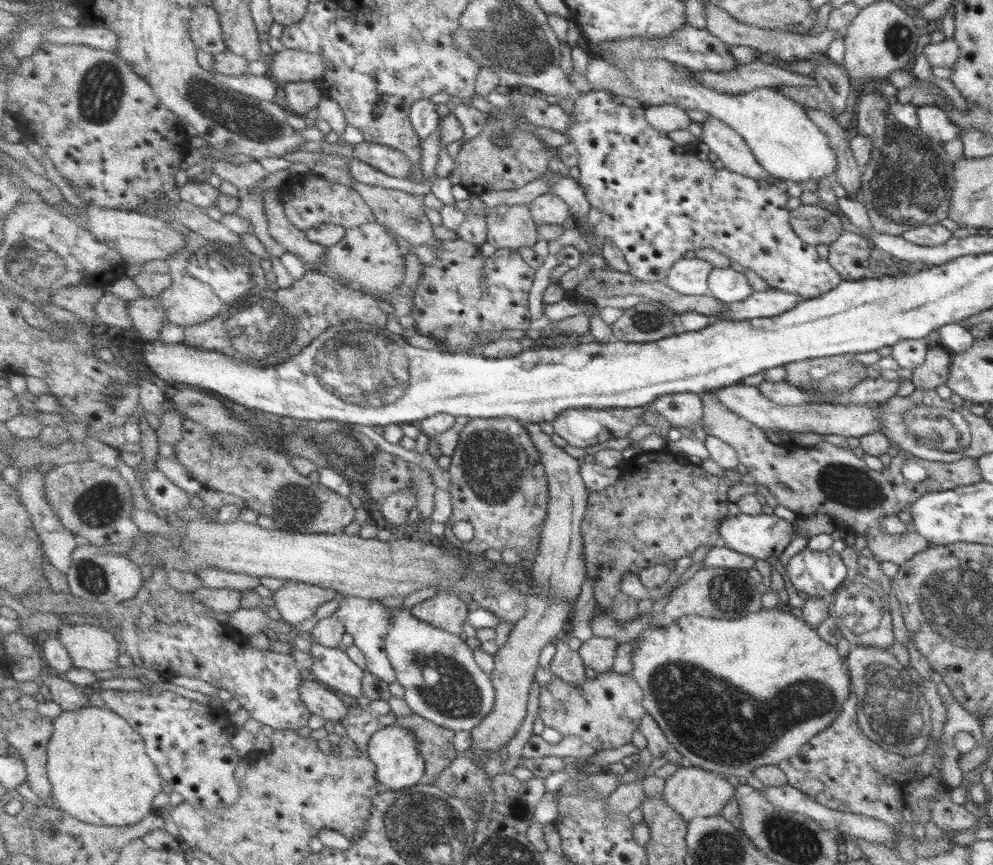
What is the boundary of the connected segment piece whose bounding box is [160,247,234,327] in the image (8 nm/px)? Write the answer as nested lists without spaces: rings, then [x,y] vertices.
[[[184,248],[178,254],[170,257],[174,284],[160,296],[160,300],[165,306],[170,322],[183,327],[208,322],[209,320],[214,320],[217,316],[226,315],[228,312],[234,311],[234,306],[224,302],[214,292],[214,288],[210,286],[210,283],[202,282],[202,280],[195,278],[188,272],[186,266],[188,266],[188,260],[192,256],[188,250],[191,250],[191,248]]]

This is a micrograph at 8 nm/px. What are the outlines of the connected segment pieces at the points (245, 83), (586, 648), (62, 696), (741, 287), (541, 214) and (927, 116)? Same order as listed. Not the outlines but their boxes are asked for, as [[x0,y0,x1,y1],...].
[[217,73,279,102],[579,637,620,673],[43,672,90,711],[709,267,753,303],[529,192,574,225],[917,106,958,145]]

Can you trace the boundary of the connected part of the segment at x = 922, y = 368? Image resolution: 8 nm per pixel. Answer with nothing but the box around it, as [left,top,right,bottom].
[913,346,951,390]

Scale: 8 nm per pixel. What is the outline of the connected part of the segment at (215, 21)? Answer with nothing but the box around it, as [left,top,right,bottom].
[189,5,229,56]

